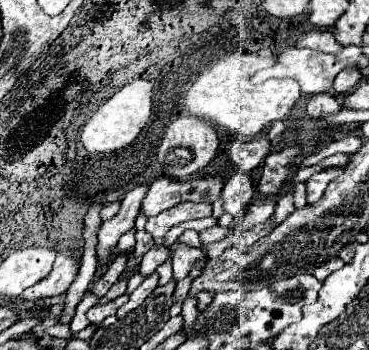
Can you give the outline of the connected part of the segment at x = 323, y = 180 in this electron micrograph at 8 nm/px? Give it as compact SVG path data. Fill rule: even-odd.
M325 168L319 174L313 174L307 180L307 206L315 204L321 198L321 194L325 192L325 188L329 186L329 182L341 174L343 174L343 168Z

